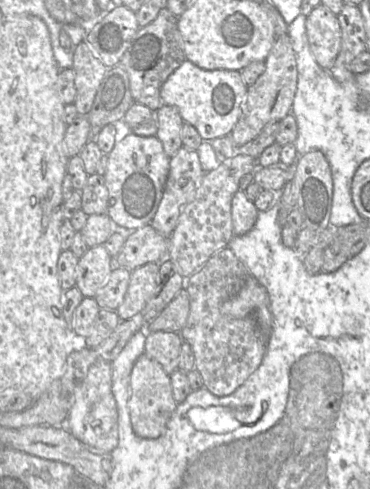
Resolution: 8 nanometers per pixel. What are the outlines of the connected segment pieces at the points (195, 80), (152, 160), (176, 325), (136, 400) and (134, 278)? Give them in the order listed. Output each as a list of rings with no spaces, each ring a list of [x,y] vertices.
[[[186,59],[162,85],[160,96],[163,104],[177,107],[184,123],[194,126],[204,141],[211,141],[231,134],[247,89],[240,71],[204,70]]]
[[[131,131],[123,132],[108,154],[104,175],[108,190],[107,215],[119,227],[137,230],[150,225],[164,194],[170,171],[170,158],[156,136],[139,136]]]
[[[182,289],[165,309],[146,325],[146,332],[181,332],[186,325],[190,311],[189,294]]]
[[[144,353],[133,366],[130,385],[129,412],[133,431],[141,438],[155,439],[160,437],[166,432],[167,424],[177,408],[170,375],[157,361]]]
[[[147,263],[131,271],[129,286],[117,312],[121,321],[140,314],[160,285],[159,263]]]

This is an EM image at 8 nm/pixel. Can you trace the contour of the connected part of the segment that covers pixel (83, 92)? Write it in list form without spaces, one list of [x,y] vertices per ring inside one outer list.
[[[85,41],[76,47],[72,68],[75,71],[76,87],[76,99],[73,104],[78,115],[87,116],[108,68]]]

